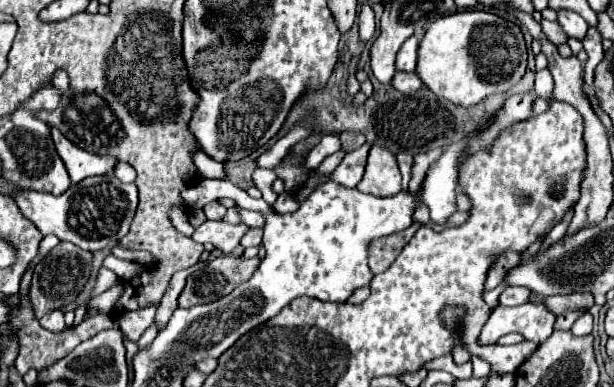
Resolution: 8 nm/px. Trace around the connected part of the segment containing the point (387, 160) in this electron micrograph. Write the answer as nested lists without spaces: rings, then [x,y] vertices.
[[[371,146],[367,170],[357,190],[373,196],[393,196],[401,192],[401,172],[395,156],[383,146]]]

